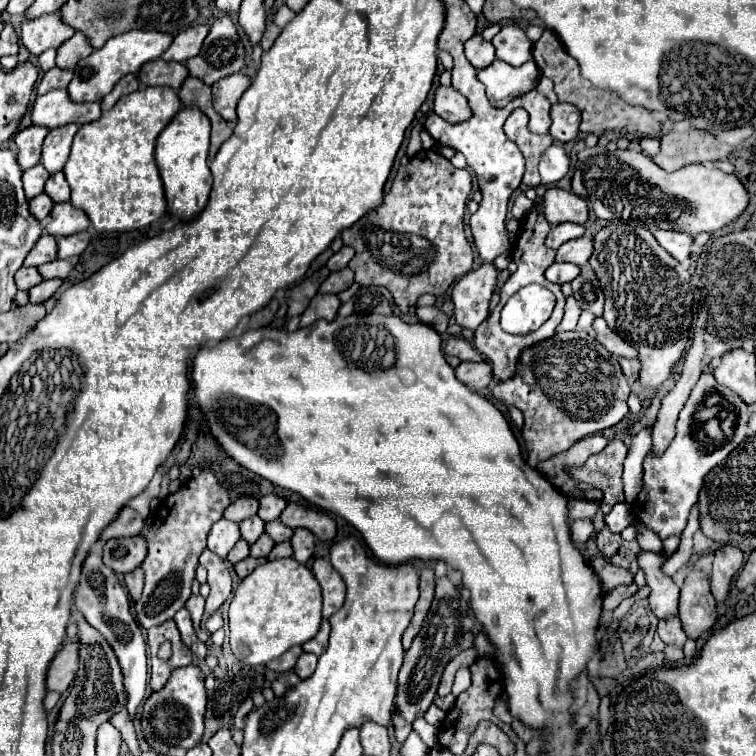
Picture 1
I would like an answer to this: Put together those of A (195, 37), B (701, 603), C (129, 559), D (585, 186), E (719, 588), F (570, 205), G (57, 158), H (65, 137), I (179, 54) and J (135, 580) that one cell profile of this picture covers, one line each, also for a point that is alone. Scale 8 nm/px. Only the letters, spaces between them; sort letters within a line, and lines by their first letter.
A I
B
C
D
E
F
G H
J

